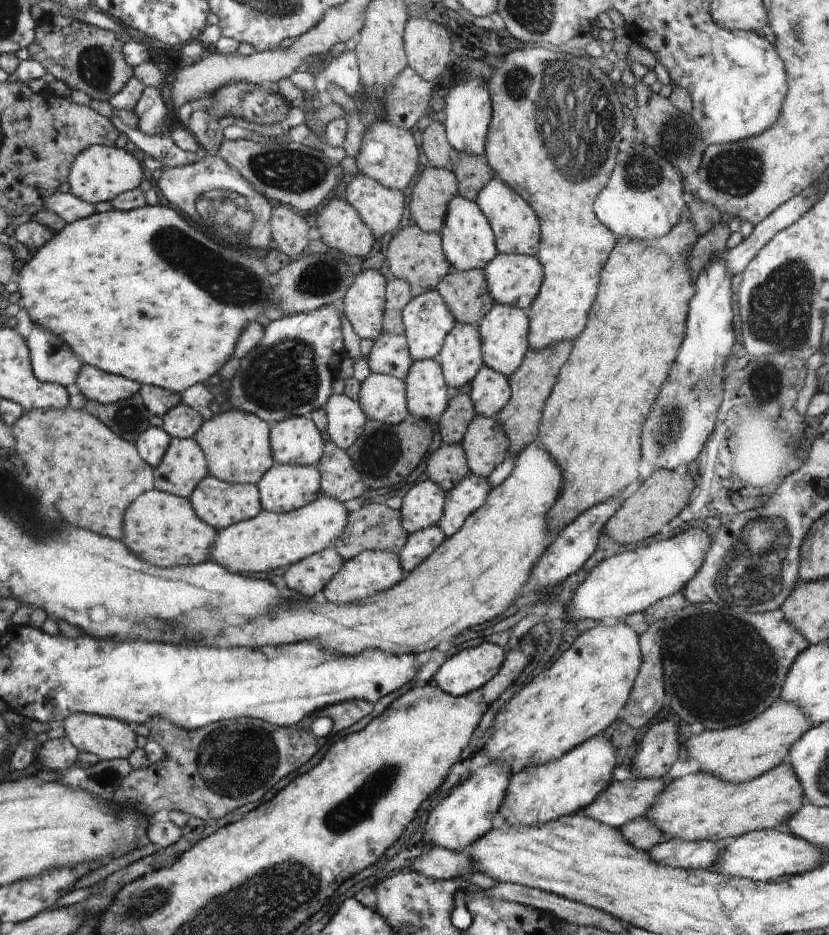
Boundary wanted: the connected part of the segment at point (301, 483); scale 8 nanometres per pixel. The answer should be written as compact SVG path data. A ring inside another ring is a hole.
M274 464L257 488L262 509L270 513L296 511L322 492L321 477L314 465Z

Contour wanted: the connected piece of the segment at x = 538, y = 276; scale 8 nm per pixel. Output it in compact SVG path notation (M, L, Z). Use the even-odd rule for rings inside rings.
M497 253L483 269L491 298L495 303L515 305L528 312L538 297L543 282L543 267L532 255Z

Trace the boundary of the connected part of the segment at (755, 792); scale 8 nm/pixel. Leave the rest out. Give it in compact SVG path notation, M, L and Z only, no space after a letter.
M782 762L759 778L744 783L723 782L701 771L671 780L647 811L646 818L671 839L725 843L751 831L782 829L804 802L792 766Z

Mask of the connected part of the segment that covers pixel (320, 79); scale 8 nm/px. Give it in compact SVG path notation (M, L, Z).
M345 50L342 54L337 54L328 62L328 66L314 77L318 88L326 88L330 84L336 84L349 96L355 96L361 88L357 57L354 51Z

